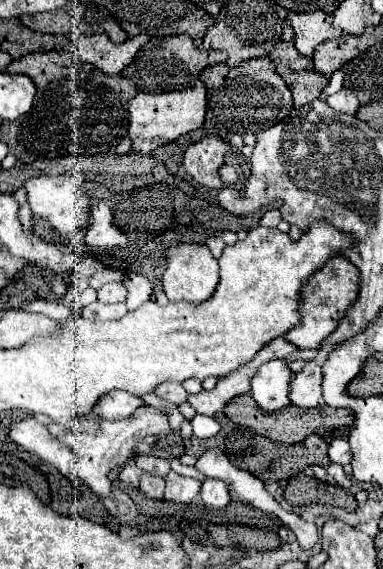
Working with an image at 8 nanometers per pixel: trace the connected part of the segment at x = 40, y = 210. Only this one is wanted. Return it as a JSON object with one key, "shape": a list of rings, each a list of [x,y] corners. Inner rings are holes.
{"shape":[[[55,175],[55,177],[35,177],[25,183],[27,195],[29,195],[29,205],[35,217],[43,217],[51,223],[51,227],[59,234],[69,234],[77,227],[85,227],[89,223],[89,207],[91,199],[87,197],[87,191],[81,187],[83,179],[81,175]],[[75,193],[75,195],[71,195]],[[51,197],[51,199],[49,199]],[[75,197],[75,199],[73,199]]]}

